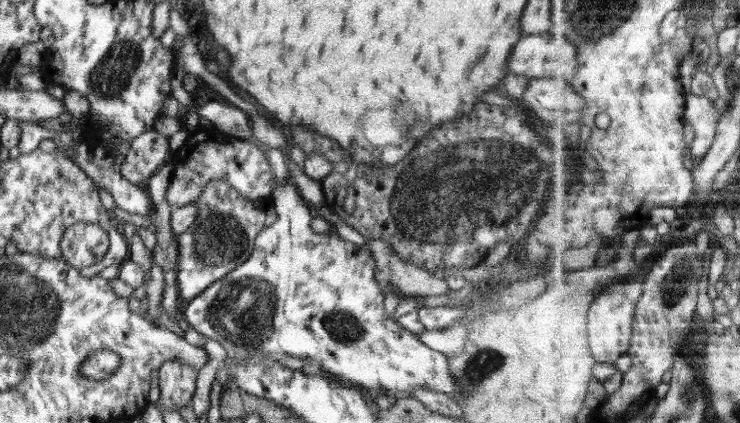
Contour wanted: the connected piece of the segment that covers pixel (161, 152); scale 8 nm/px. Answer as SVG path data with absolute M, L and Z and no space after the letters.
M155 129L137 136L120 166L121 175L135 185L145 185L164 164L170 137Z

